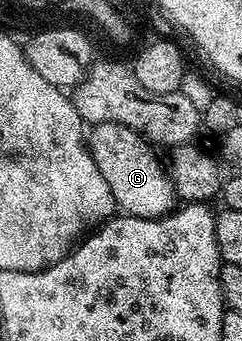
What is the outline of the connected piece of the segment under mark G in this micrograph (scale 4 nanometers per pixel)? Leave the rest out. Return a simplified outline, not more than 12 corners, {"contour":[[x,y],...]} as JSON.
{"contour":[[116,122],[89,149],[116,207],[162,218],[177,206],[156,147]]}

